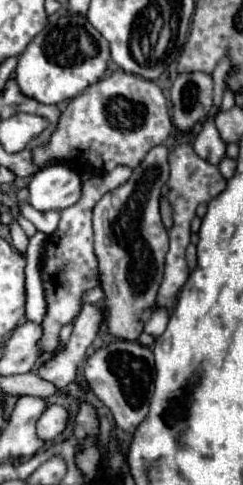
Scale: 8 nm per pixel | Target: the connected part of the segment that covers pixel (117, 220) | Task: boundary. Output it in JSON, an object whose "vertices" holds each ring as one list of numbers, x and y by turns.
{"vertices":[[156,145,132,171,132,177,114,191,108,191,94,207,94,251,98,257,100,289,104,291,104,321,108,325,108,331,118,339,136,341,144,331,144,325,152,317,152,311,156,309,156,295,162,283,164,257,168,251,168,231,164,229,160,217,160,191,166,185,168,175,168,149,166,145]]}

